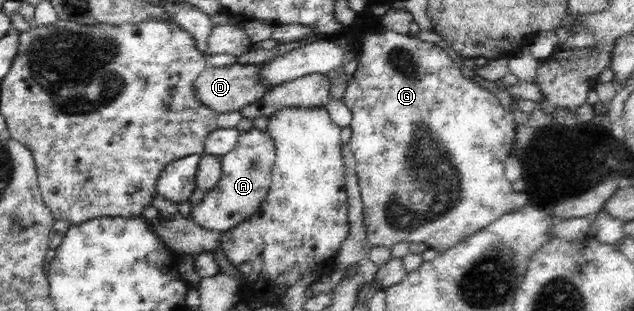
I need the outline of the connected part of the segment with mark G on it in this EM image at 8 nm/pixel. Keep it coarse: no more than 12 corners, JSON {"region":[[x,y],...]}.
{"region":[[364,32],[344,103],[370,246],[528,204],[516,122],[438,45]]}

